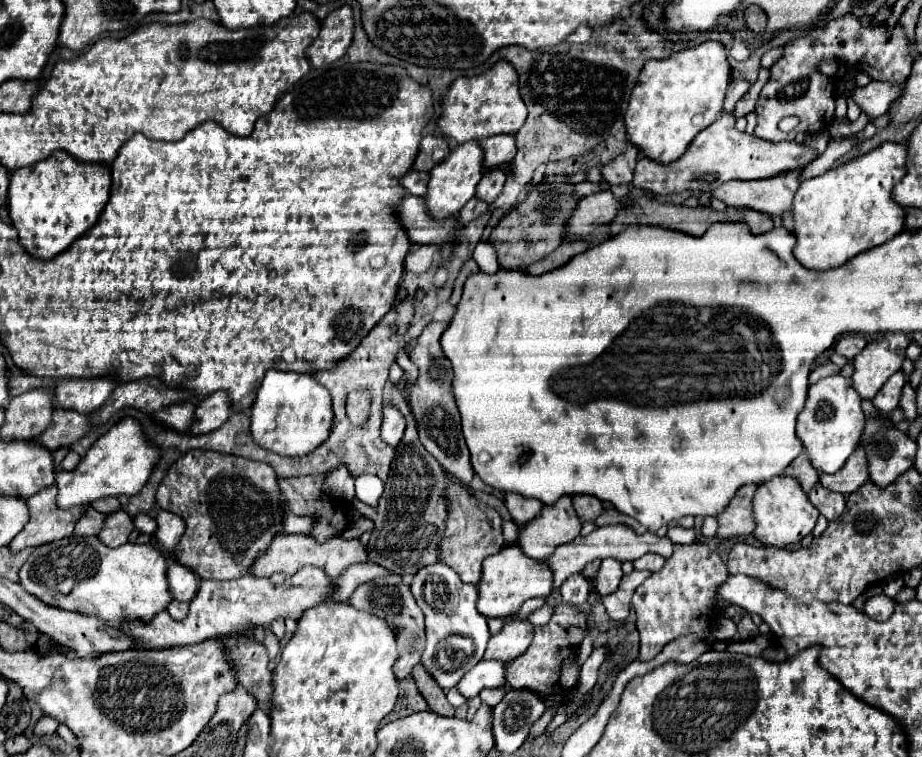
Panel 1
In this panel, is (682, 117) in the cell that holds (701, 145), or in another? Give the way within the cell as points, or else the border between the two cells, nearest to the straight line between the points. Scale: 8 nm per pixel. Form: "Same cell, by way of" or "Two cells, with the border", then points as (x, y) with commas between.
Two cells, with the border (641, 156), (663, 165), (675, 162), (688, 149), (692, 140), (704, 128), (713, 124), (721, 113)

